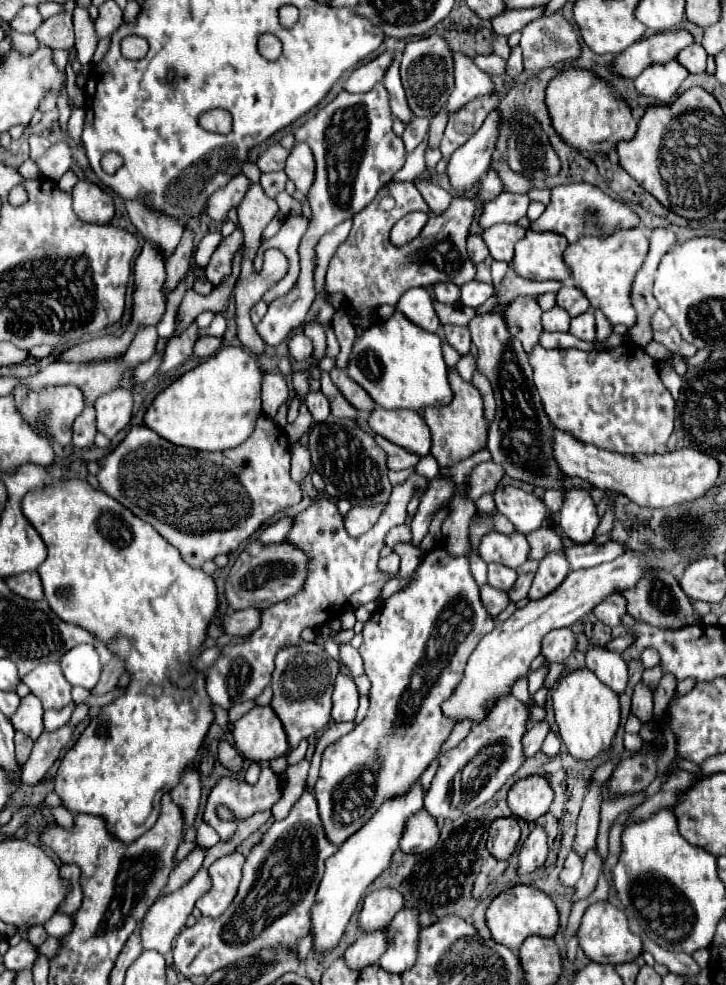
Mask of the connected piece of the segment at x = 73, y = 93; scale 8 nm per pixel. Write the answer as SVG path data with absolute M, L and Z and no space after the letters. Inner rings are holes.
M73 47L72 52L69 55L67 66L65 67L65 73L67 76L67 96L69 96L69 100L73 100L73 104L75 104L77 108L83 108L83 102L85 102L85 96L83 96L83 88L81 88L81 86L77 86L77 82L75 82L77 74L73 72L71 65L75 57L76 49Z

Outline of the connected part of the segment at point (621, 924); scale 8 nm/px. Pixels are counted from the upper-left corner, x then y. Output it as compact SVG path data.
M599 900L593 902L585 914L583 914L583 922L577 930L577 938L579 938L579 946L583 948L585 956L593 962L601 962L601 964L623 964L623 962L633 962L641 952L643 952L643 944L641 938L635 936L629 926L627 926L627 918L625 914L615 908L609 900Z

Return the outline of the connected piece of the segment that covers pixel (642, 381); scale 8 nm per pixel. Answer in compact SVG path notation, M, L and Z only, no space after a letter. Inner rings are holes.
M625 342L611 350L545 350L537 346L529 356L533 366L535 386L539 390L543 408L549 420L579 438L585 444L593 444L597 448L619 452L619 454L653 454L661 452L673 432L673 414L675 402L669 390L663 386L659 378L657 362L645 352L645 348Z

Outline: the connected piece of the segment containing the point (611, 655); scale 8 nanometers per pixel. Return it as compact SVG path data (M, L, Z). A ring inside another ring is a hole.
M589 648L587 668L597 674L605 686L609 686L615 694L621 694L627 686L627 664L623 662L619 652L609 652L605 648Z

